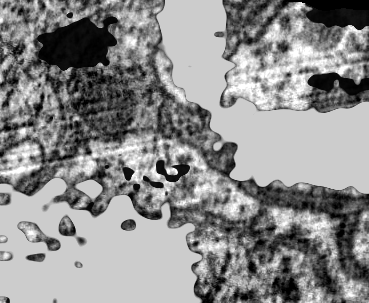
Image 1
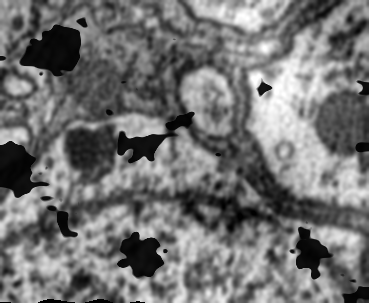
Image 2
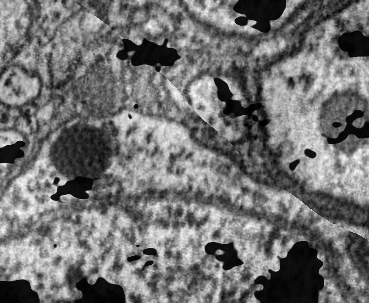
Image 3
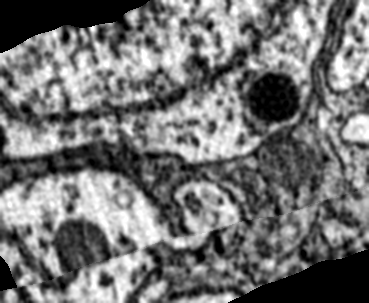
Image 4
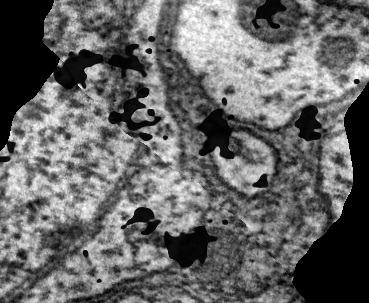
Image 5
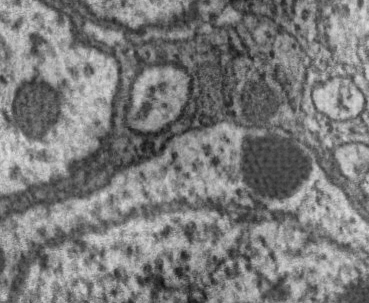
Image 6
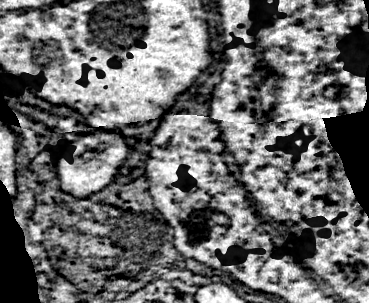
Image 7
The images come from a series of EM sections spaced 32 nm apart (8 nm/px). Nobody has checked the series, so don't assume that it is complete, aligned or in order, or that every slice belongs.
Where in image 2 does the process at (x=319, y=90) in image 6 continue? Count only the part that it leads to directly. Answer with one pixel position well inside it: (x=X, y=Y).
(x=17, y=87)

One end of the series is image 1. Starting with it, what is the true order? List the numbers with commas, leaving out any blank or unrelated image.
1, 5, 7, 2, 4, 3, 6

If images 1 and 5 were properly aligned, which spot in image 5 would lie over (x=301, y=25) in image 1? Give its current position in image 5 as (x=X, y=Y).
(x=332, y=76)

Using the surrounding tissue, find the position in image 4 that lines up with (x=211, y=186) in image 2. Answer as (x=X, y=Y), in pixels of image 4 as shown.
(x=143, y=118)

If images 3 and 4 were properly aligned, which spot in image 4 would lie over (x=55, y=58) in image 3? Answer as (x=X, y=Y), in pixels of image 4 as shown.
(x=337, y=172)

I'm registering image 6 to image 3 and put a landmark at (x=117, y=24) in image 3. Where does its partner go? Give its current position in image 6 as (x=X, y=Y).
(x=264, y=11)

